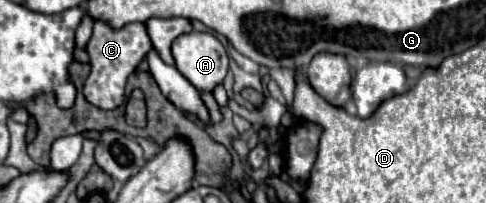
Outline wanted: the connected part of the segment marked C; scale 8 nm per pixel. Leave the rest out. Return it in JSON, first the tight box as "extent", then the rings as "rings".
{"extent":[83,22,151,110],"rings":[[[95,22],[93,36],[87,44],[87,54],[89,55],[90,74],[85,81],[83,94],[93,106],[111,110],[123,104],[125,98],[125,82],[129,74],[139,66],[143,56],[151,50],[151,38],[147,34],[145,24],[133,22],[123,26],[121,30],[111,30],[105,22]]]}

